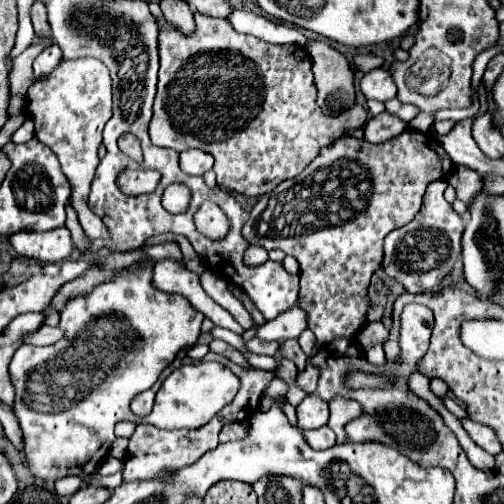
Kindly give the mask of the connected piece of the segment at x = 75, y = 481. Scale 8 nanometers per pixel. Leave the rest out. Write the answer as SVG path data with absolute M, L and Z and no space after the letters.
M63 477L63 479L55 481L55 489L61 495L73 495L81 485L83 485L83 481L79 477Z

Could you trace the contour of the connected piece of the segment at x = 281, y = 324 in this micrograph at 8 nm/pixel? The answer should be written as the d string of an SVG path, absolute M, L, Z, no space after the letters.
M299 305L283 311L275 319L267 321L265 325L259 327L257 337L263 341L287 341L287 339L297 339L303 331L307 329L307 315L301 311Z

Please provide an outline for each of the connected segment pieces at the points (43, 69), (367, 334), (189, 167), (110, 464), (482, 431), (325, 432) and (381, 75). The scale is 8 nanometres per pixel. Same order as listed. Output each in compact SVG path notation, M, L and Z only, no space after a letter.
M53 43L51 47L47 47L43 53L37 55L37 59L33 61L33 71L35 71L35 77L45 77L49 75L57 63L61 61L61 49Z
M367 323L357 331L355 341L361 347L361 351L367 351L373 345L383 345L387 337L389 337L389 329L383 323Z
M187 149L179 153L179 167L187 175L203 175L213 167L213 157L201 149Z
M109 455L101 465L99 465L99 475L111 475L111 473L116 473L123 467L123 463L119 459Z
M461 419L461 425L463 425L463 429L469 433L469 437L471 437L479 447L483 447L487 453L497 455L497 453L501 451L501 443L499 443L499 439L495 437L495 433L493 433L491 427L485 427L485 425L475 423L475 421L471 421L471 419Z
M323 425L321 429L313 429L313 431L303 431L305 441L313 447L313 449L329 449L335 445L335 433L331 427Z
M373 69L361 79L361 91L367 99L375 101L389 101L397 95L397 87L391 79L391 73L385 69Z

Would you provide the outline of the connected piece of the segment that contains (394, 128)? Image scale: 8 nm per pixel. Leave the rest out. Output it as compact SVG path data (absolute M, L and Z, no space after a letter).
M383 111L377 117L371 117L365 125L365 139L371 143L383 143L387 139L393 139L401 131L407 129L407 123L397 119L395 115Z

